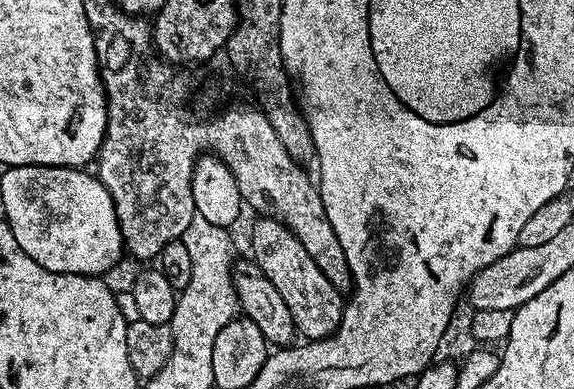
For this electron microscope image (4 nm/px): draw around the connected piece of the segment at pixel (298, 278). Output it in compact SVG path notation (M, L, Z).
M264 216L256 219L253 235L249 238L249 246L253 261L263 268L263 276L275 284L279 296L283 296L283 304L291 311L291 320L295 320L298 335L305 340L324 340L333 334L341 323L343 309L342 291L336 290L319 272L319 266L311 256L307 256L307 248L295 240L293 233L276 218Z

